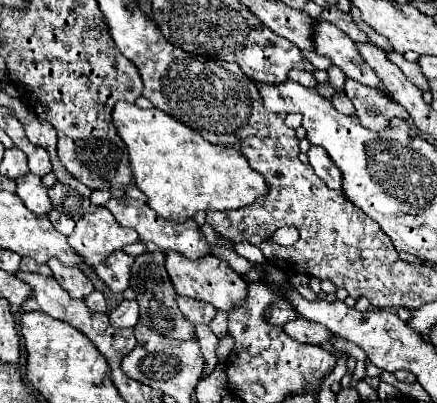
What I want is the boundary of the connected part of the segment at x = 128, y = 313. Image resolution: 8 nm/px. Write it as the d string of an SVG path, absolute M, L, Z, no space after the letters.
M122 301L108 317L116 329L134 327L138 323L138 303L136 301Z

